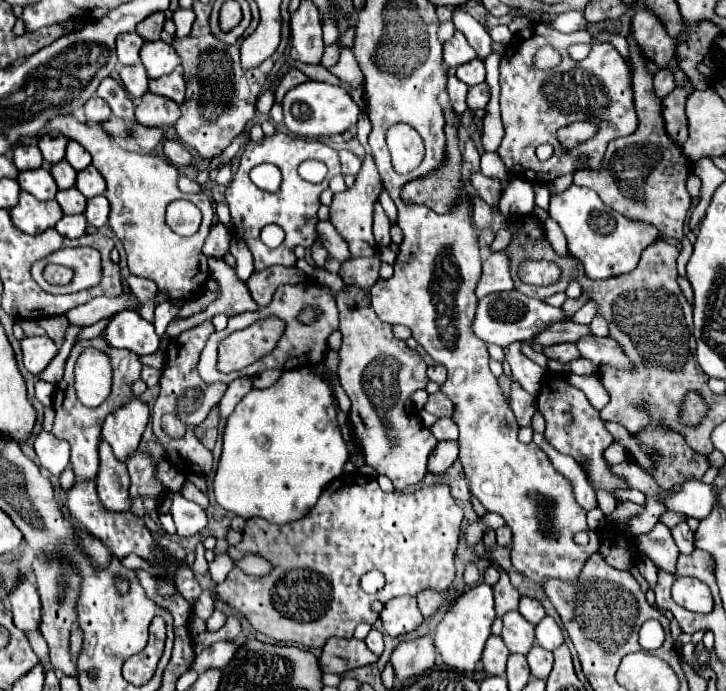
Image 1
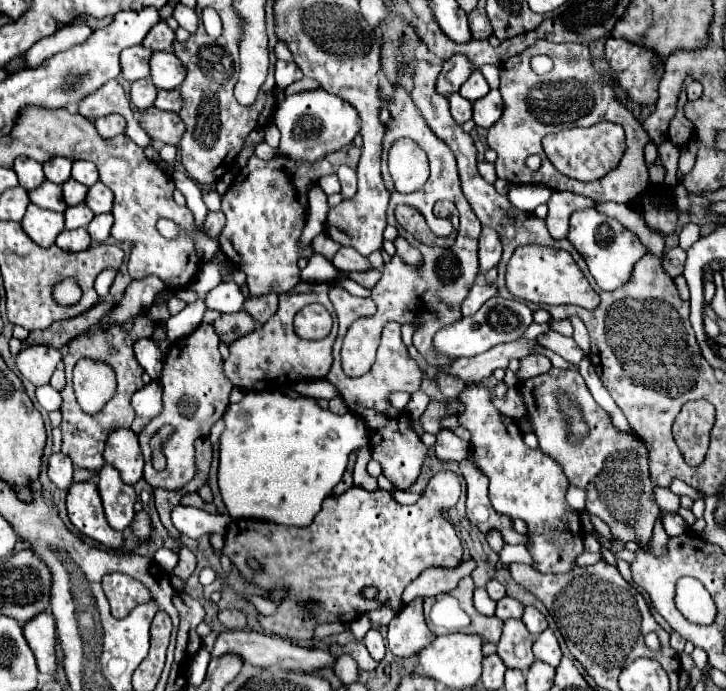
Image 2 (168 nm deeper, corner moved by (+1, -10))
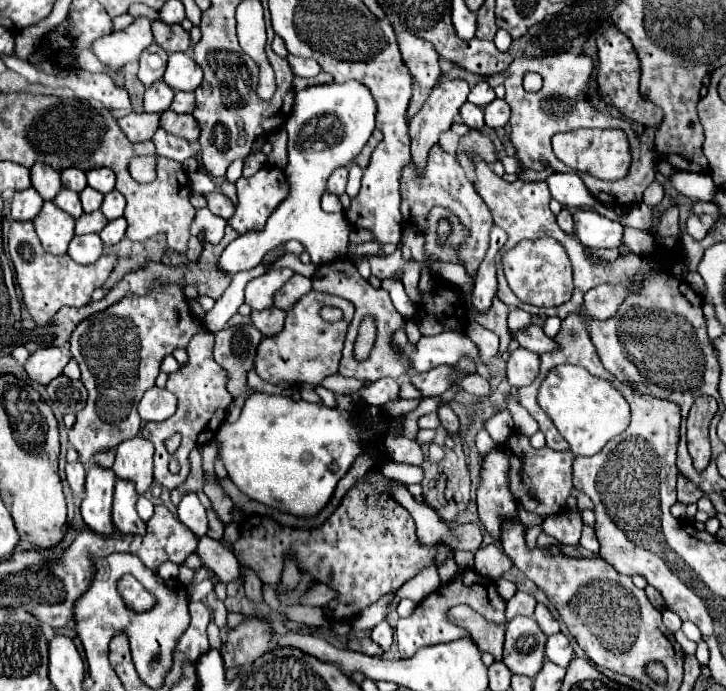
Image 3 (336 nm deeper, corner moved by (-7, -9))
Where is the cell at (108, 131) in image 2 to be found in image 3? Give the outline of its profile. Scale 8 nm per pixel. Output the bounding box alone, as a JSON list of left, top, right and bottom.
[117,113,159,143]

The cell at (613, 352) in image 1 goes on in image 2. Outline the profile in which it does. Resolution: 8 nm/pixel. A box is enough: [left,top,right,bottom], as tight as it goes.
[537,330,583,364]

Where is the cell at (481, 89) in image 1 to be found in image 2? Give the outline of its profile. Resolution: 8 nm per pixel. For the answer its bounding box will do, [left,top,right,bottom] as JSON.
[473,90,503,128]

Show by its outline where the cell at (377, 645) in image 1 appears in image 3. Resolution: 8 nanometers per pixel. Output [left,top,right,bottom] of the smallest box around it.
[371,621,393,651]

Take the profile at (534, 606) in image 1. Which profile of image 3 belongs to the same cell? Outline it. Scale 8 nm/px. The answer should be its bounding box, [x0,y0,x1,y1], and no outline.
[533,603,559,637]

